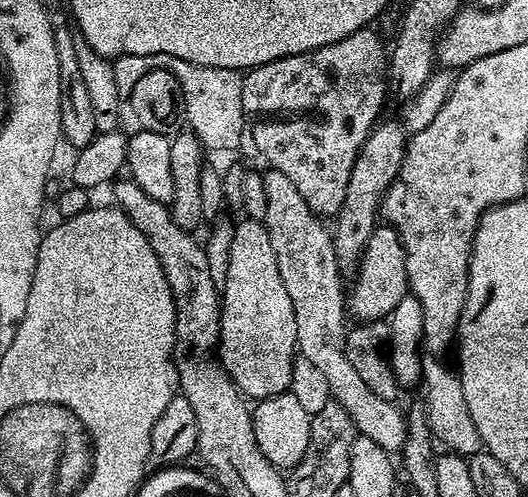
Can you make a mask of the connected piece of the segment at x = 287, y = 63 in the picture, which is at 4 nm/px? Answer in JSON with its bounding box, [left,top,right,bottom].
[242,29,388,217]

